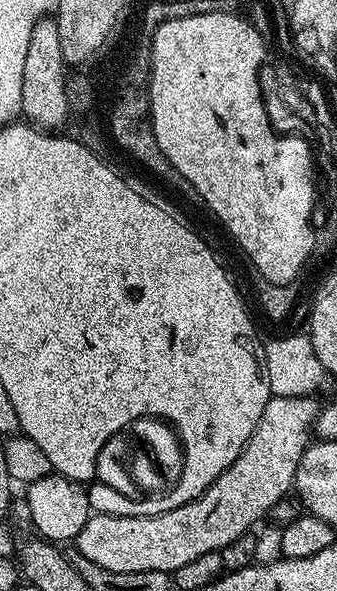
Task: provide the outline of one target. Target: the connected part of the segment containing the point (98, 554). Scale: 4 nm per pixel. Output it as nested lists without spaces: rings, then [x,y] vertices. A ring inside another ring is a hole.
[[[271,395],[237,461],[205,493],[160,515],[121,517],[92,513],[85,521],[85,529],[73,540],[74,550],[93,561],[93,565],[101,565],[101,569],[113,569],[113,573],[146,573],[148,569],[174,573],[204,553],[222,552],[225,545],[248,534],[262,515],[292,494],[299,462],[312,442],[313,424],[319,418],[321,403],[317,400],[309,395]]]

